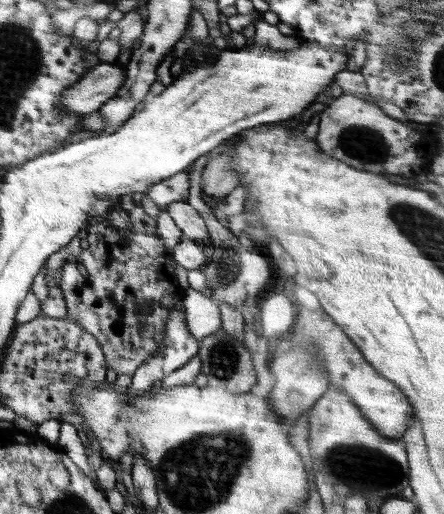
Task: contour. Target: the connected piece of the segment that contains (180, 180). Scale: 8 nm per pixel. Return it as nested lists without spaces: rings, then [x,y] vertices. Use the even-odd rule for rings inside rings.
[[[192,168],[180,171],[171,178],[161,180],[146,192],[150,198],[158,205],[161,211],[165,211],[171,202],[186,201],[188,189],[190,188],[190,174]]]

